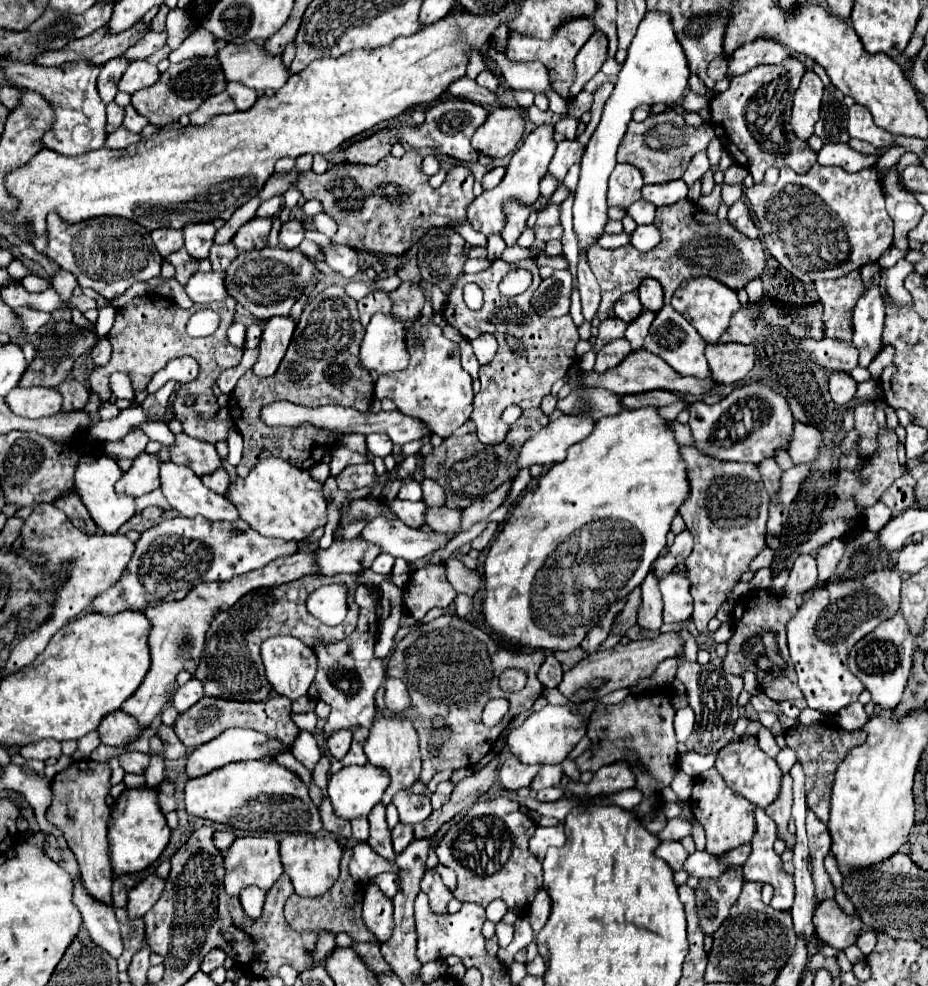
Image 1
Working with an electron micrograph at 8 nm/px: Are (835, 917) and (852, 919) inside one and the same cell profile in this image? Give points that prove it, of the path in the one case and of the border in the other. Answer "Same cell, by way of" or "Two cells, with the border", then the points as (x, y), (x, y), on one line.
Same cell, by way of (840, 923)

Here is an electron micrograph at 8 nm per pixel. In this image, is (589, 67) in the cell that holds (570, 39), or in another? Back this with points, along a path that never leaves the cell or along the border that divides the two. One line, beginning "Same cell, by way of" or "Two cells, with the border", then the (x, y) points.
Two cells, with the border (580, 56), (581, 51), (584, 48), (585, 42), (587, 42), (587, 40), (589, 40), (589, 38), (596, 31)

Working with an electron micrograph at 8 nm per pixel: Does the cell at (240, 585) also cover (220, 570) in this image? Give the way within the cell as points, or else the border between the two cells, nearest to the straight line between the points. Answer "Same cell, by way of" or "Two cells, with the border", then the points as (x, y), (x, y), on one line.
Two cells, with the border (197, 585), (202, 583), (213, 582), (222, 583), (227, 580), (232, 580), (235, 576), (240, 576), (241, 574), (252, 572), (257, 568), (262, 568)

